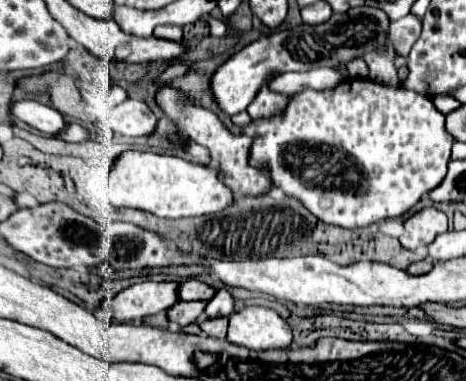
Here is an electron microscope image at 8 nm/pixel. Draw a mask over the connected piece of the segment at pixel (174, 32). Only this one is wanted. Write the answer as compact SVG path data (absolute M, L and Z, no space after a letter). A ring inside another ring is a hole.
M158 25L154 29L154 35L156 37L162 37L162 39L180 41L182 39L182 27L176 27L176 25Z

